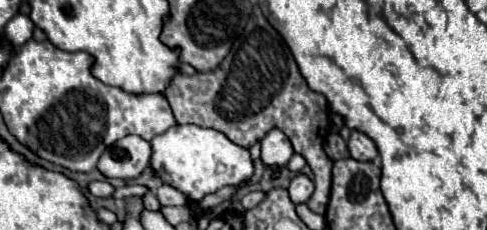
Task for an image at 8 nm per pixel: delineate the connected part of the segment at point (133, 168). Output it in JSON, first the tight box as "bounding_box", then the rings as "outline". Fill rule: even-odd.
{"bounding_box":[97,135,151,179],"outline":[[[127,135],[107,147],[97,163],[97,169],[105,177],[135,179],[149,165],[151,147],[139,135]]]}

